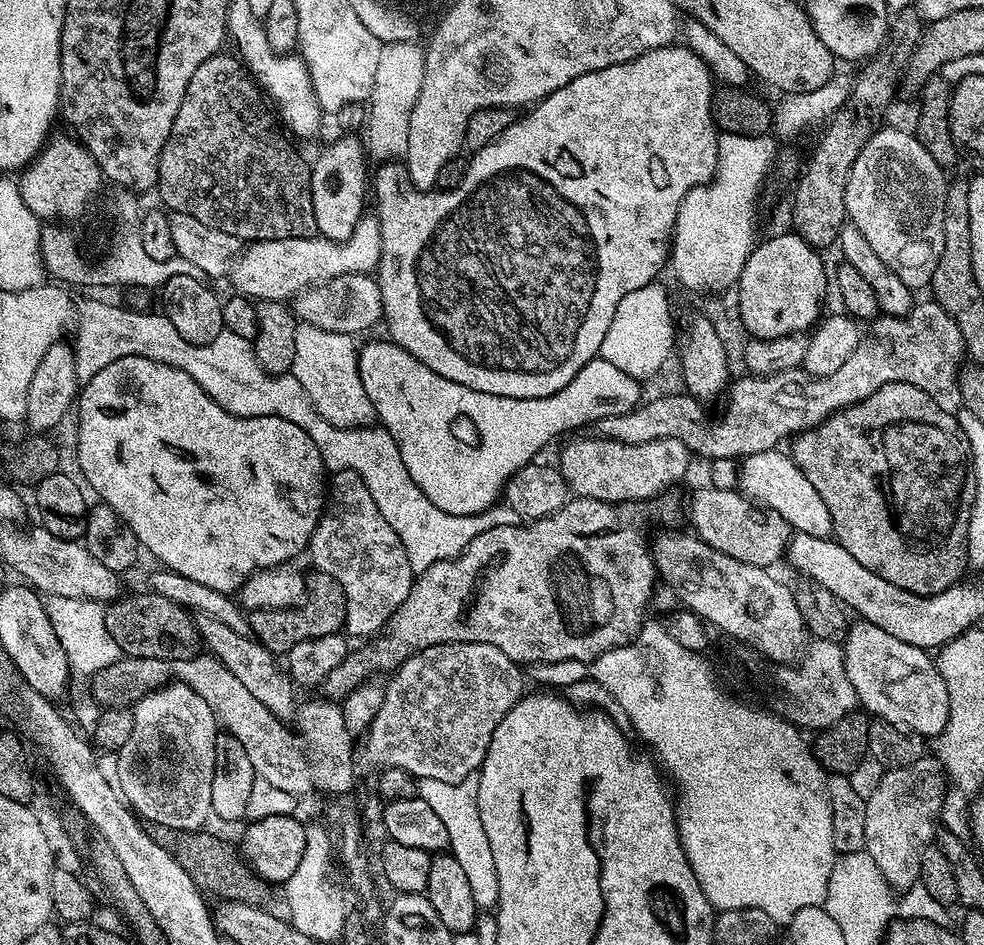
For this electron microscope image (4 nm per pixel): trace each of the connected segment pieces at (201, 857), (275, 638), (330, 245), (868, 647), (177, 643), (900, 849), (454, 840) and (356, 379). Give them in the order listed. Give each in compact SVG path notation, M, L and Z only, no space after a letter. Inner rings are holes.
M152 824L150 831L154 842L190 874L194 886L198 886L200 891L209 897L216 896L217 901L237 900L243 904L255 904L257 906L267 905L268 899L274 892L273 885L267 880L261 878L257 872L240 855L239 847L228 840L223 840L220 836L215 836L208 830L196 830L200 832L191 832L185 826L162 826L161 824ZM212 895L212 896L211 896Z
M309 571L306 576L306 595L295 608L248 612L249 633L266 650L274 654L287 654L298 642L310 638L322 638L326 634L337 634L346 624L346 594L342 586L330 574Z
M375 215L361 216L354 234L348 240L326 240L317 234L314 236L282 236L278 240L257 240L249 243L240 255L232 261L230 277L237 293L253 301L278 300L288 302L297 292L322 284L335 276L362 272L375 273L380 265L380 221Z
M861 618L849 623L842 647L846 678L850 678L859 707L865 713L920 738L939 735L950 714L949 698L946 682L925 649L898 642L894 634L886 634L886 630L878 630L878 626Z
M144 590L144 592L134 593L133 596L121 595L105 607L104 613L106 614L106 630L110 634L110 638L114 638L114 642L120 647L121 653L125 657L137 656L138 658L170 661L193 660L201 651L200 630L193 613L154 591Z
M932 754L901 768L890 768L865 799L865 842L863 851L874 858L893 890L907 890L920 879L922 850L933 843L946 787L943 766Z
M469 778L451 784L450 782L438 782L437 780L420 780L418 784L418 796L438 814L442 820L442 826L448 835L448 848L454 858L458 858L458 866L466 870L466 878L470 882L470 890L474 894L474 902L477 909L495 909L496 902L500 898L498 886L498 870L494 870L494 853L490 851L490 838L486 838L486 830L482 830L482 818L478 818L478 779Z
M303 322L297 323L294 334L294 358L290 375L298 378L298 382L302 382L302 390L306 390L314 410L318 410L318 414L322 414L326 422L339 428L366 428L377 419L374 406L366 394L366 386L362 386L362 378L358 370L360 354L356 342L353 337L346 334L334 334L334 330L322 330L318 326Z

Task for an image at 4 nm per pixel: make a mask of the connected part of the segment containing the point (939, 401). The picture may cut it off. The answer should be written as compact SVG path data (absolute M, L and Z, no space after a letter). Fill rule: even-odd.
M927 298L921 302L913 303L912 310L907 312L905 316L886 316L883 314L877 315L875 319L867 325L866 335L861 339L860 344L854 350L854 354L850 354L850 358L846 358L846 362L842 362L841 368L834 370L834 374L829 376L819 377L815 381L816 392L811 392L808 388L803 388L798 381L795 380L795 375L785 374L782 376L754 376L751 374L744 374L741 380L733 379L731 381L730 387L726 392L726 399L723 401L724 413L721 414L720 420L711 420L708 417L708 412L703 403L697 400L695 396L690 396L687 394L681 394L681 396L660 396L657 400L652 400L647 404L647 402L641 403L634 410L630 410L626 414L621 416L605 416L599 421L600 429L598 429L599 435L601 437L607 438L609 440L617 440L623 444L645 444L646 442L652 442L654 440L661 440L662 438L674 438L678 442L682 442L688 447L689 453L695 454L696 452L700 456L705 456L708 460L732 460L737 456L737 458L743 458L746 456L753 456L759 452L770 452L781 447L780 444L784 439L787 441L789 438L795 438L800 435L800 433L810 430L814 426L818 426L826 418L830 418L836 412L841 412L844 408L849 408L852 404L857 404L858 402L870 398L870 394L874 394L874 390L878 390L882 386L887 384L893 384L894 382L902 382L903 384L909 384L910 386L918 386L918 390L922 390L922 394L930 394L930 398L938 406L942 406L942 410L951 412L953 414L961 411L962 405L960 403L960 376L959 370L961 366L965 363L966 353L964 351L964 343L962 342L962 332L958 330L958 324L954 322L954 318L950 318L950 314L946 314L946 310L942 310L942 306L934 298Z

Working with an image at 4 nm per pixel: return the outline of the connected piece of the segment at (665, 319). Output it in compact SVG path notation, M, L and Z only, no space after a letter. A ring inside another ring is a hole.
M653 282L638 290L630 290L626 298L618 302L618 310L614 310L614 322L610 322L606 338L602 338L599 359L618 366L618 370L630 374L630 378L644 382L647 376L654 375L667 362L675 340L668 292L660 282Z

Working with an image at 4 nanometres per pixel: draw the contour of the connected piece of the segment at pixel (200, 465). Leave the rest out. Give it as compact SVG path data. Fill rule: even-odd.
M137 356L118 358L118 362L110 362L106 370L98 370L94 378L84 380L78 392L78 412L79 408L80 417L76 420L76 460L80 463L79 475L83 483L89 489L92 487L100 495L99 499L124 519L126 526L134 530L141 549L147 555L149 552L157 556L167 571L177 572L183 578L193 579L213 590L236 594L250 574L295 561L296 555L307 549L322 515L322 501L326 496L326 469L322 454L318 454L318 446L314 446L314 438L310 438L302 426L294 426L294 422L286 422L286 418L277 416L242 418L230 414L222 410L222 406L218 406L218 402L214 402L214 398L210 398L210 394L206 394L206 390L194 382L194 378L190 378L190 374L169 364Z

